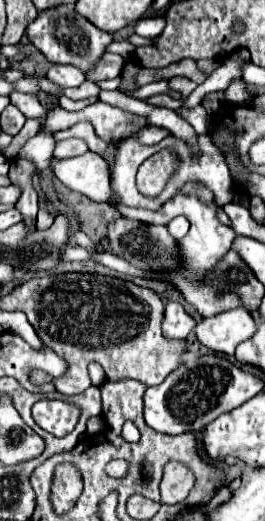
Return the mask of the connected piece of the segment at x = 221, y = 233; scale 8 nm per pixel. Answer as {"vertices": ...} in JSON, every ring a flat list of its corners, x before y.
{"vertices":[[186,182,182,186,182,190,168,202,164,202,158,210,146,210,146,208,126,208,124,204,118,204,116,206,118,212,126,218,133,220,144,220,146,224,167,224,167,221,171,221,175,216,186,216,190,220,190,232,182,238,182,242,178,242,180,246,180,256,182,256,182,264,184,268,180,272,159,272,154,273,150,270,142,270,136,268,124,259,121,256,116,256,114,253,106,250,102,253,91,250,90,259,93,261,100,262,104,266,110,268,113,271,116,271,118,275,123,275,127,278,145,278,151,277,151,279,156,279,159,281,167,281,180,292,180,296,196,308,196,312,204,318,206,316,206,310,232,310,232,308,240,308,242,302,238,300,238,296,234,296,232,292,220,292,216,290,214,286,210,286,206,280,210,276,210,270,214,268,214,264,230,250,230,244,234,240,234,230,224,226,220,220,218,220,218,206,214,202,214,194,204,188,202,184,196,184,196,182]]}

